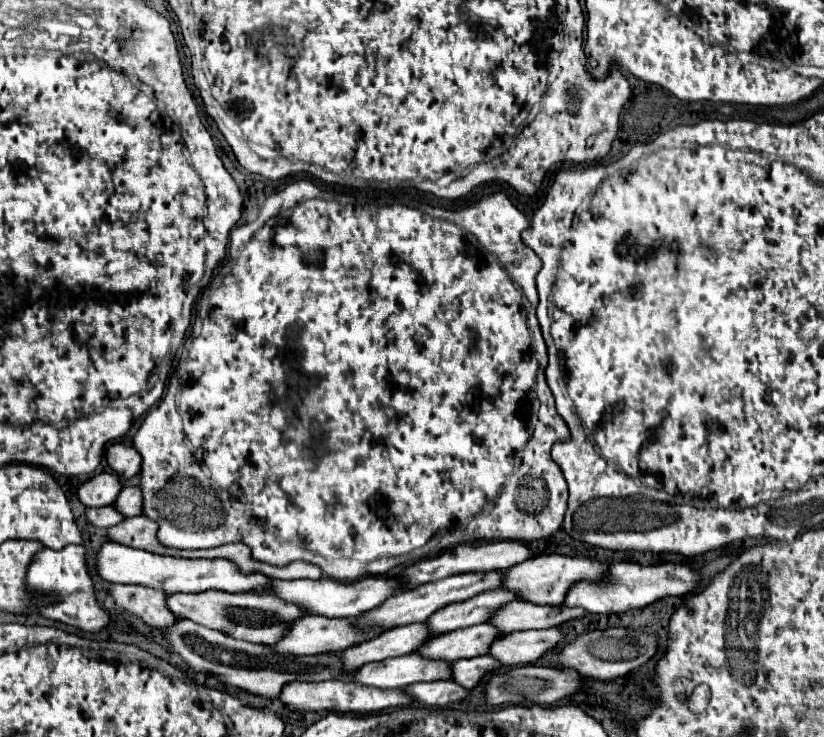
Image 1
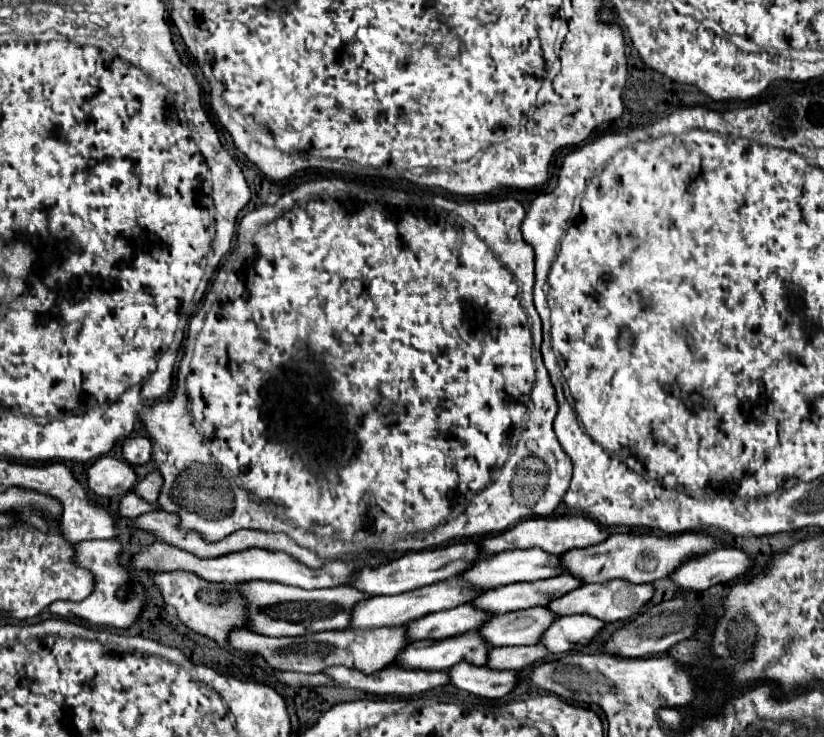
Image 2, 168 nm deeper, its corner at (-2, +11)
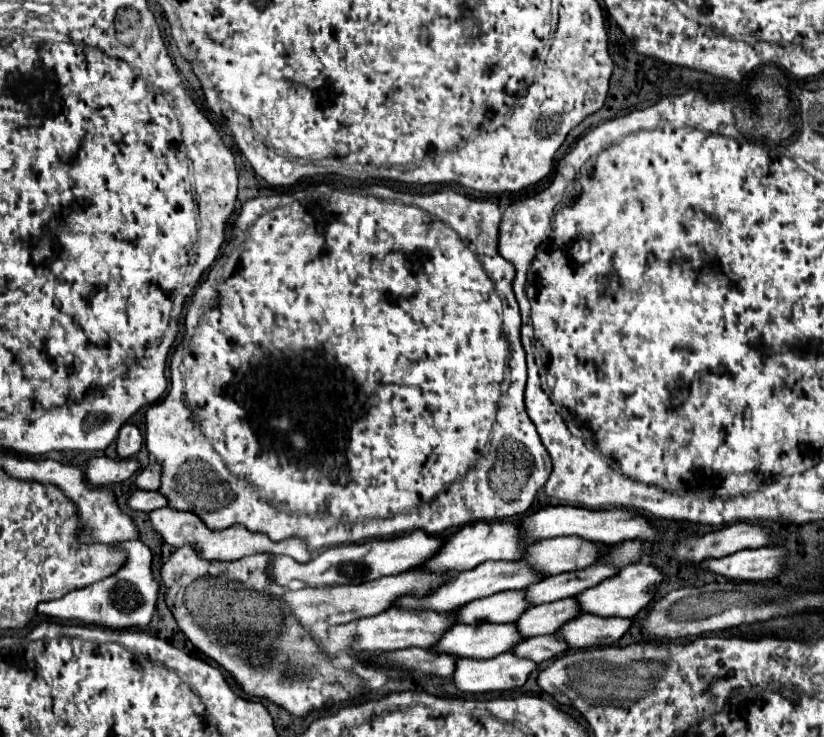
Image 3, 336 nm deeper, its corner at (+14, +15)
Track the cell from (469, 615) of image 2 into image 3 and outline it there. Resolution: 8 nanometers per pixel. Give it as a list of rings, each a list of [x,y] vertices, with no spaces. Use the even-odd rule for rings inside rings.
[[[524,590],[518,592],[498,592],[488,598],[480,598],[476,602],[466,604],[456,610],[460,624],[478,624],[478,622],[516,622],[524,608],[530,608],[528,600],[524,600]]]

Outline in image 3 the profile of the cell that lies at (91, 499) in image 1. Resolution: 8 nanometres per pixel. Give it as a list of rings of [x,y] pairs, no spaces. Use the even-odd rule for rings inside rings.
[[[92,458],[88,462],[88,482],[94,486],[110,486],[116,482],[128,480],[136,470],[140,468],[140,462],[134,458],[126,460],[112,460],[112,458]]]

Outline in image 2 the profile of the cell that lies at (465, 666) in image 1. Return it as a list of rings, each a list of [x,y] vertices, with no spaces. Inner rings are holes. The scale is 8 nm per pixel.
[[[504,646],[504,648],[492,648],[488,652],[486,666],[492,670],[522,670],[538,660],[544,660],[548,656],[548,650],[540,646]]]

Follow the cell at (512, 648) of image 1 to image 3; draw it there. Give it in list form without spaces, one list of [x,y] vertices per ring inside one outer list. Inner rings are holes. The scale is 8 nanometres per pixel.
[[[580,614],[578,618],[566,622],[556,636],[564,638],[570,648],[594,648],[610,646],[618,642],[632,626],[628,618],[600,618],[594,614]]]

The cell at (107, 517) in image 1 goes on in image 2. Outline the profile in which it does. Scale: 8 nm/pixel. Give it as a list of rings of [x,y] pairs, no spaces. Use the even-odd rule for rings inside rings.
[[[128,492],[120,502],[118,502],[118,514],[124,516],[124,518],[136,518],[144,512],[150,512],[150,510],[156,510],[154,504],[148,504],[144,502],[142,498],[138,498],[134,492]]]

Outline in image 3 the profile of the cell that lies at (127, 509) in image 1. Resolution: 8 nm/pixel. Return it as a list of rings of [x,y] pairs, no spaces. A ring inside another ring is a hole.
[[[150,464],[138,474],[136,486],[140,490],[158,490],[160,488],[160,474],[162,474],[160,464]]]

